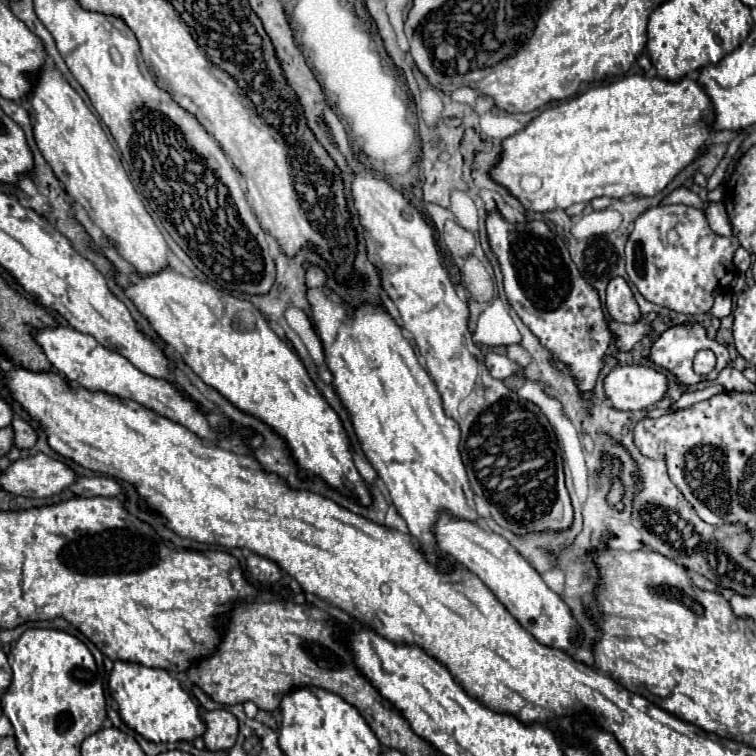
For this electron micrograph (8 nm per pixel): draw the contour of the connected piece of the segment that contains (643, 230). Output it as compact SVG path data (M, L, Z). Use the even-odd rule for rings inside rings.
M661 204L645 210L633 224L633 232L625 246L627 274L645 300L681 314L705 314L711 310L713 298L721 294L735 276L733 256L737 248L739 240L735 236L725 238L715 234L701 210L685 204Z

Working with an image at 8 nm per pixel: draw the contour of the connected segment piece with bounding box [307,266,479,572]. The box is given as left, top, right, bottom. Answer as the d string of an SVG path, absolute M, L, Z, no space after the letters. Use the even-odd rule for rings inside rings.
M307 266L307 298L311 302L311 316L315 322L317 336L321 338L327 366L333 374L333 384L337 388L337 396L347 408L357 438L361 440L363 452L367 460L377 470L379 478L385 482L391 504L397 508L399 516L407 522L409 534L419 542L423 556L437 566L439 572L453 572L455 562L449 556L439 552L435 538L435 524L441 512L449 512L449 516L457 520L479 522L479 514L475 510L475 496L467 480L467 472L459 454L461 430L457 422L453 422L443 412L441 396L429 378L429 374L417 362L413 348L403 338L395 320L383 310L373 306L363 306L357 312L351 312L339 296L329 292L325 286L325 272L313 266Z

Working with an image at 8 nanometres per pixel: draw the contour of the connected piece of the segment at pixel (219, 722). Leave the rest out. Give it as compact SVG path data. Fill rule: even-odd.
M221 708L213 712L205 712L201 720L205 722L203 742L207 750L225 750L227 752L235 744L239 724L237 724L237 718L229 710Z

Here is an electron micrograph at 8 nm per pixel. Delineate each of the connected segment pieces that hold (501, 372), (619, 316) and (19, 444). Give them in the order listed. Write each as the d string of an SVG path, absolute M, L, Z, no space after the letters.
M489 352L485 356L485 364L489 366L489 372L493 378L499 378L499 380L505 380L509 376L515 376L521 366L513 360L509 360L505 354L497 354L497 352Z
M613 278L607 286L607 310L617 322L639 322L641 312L629 284L623 278Z
M21 418L13 420L11 428L13 428L13 444L15 444L15 448L29 450L35 444L37 434L35 434L35 430L25 420L21 420Z

